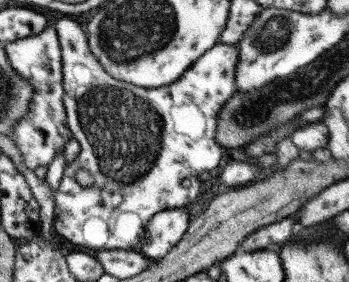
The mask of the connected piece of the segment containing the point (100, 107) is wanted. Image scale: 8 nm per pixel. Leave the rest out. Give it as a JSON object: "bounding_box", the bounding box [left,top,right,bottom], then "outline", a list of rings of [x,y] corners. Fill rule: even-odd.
{"bounding_box":[52,16,239,250],"outline":[[[63,16],[52,24],[56,27],[58,33],[59,43],[61,45],[61,59],[62,59],[62,73],[63,73],[63,86],[65,89],[64,108],[66,113],[67,129],[75,139],[80,143],[80,154],[64,169],[63,180],[59,183],[59,189],[54,193],[55,198],[55,217],[53,220],[52,229],[55,231],[59,240],[67,240],[75,245],[95,248],[95,249],[122,249],[129,250],[140,241],[147,222],[153,215],[159,212],[175,209],[185,208],[192,201],[196,201],[197,196],[200,195],[201,185],[203,181],[199,179],[200,171],[209,171],[219,167],[223,151],[221,146],[215,141],[215,130],[217,127],[217,119],[219,119],[219,110],[228,99],[235,93],[235,72],[237,72],[237,62],[239,62],[239,49],[237,44],[223,44],[217,43],[214,47],[207,51],[194,65],[183,73],[177,82],[171,83],[166,87],[159,89],[144,89],[143,87],[135,87],[129,83],[123,83],[113,79],[111,75],[107,75],[103,71],[103,67],[99,65],[99,61],[91,54],[87,43],[87,36],[81,27],[72,17]],[[78,169],[86,169],[93,176],[94,186],[91,188],[80,187],[75,176]]]}

